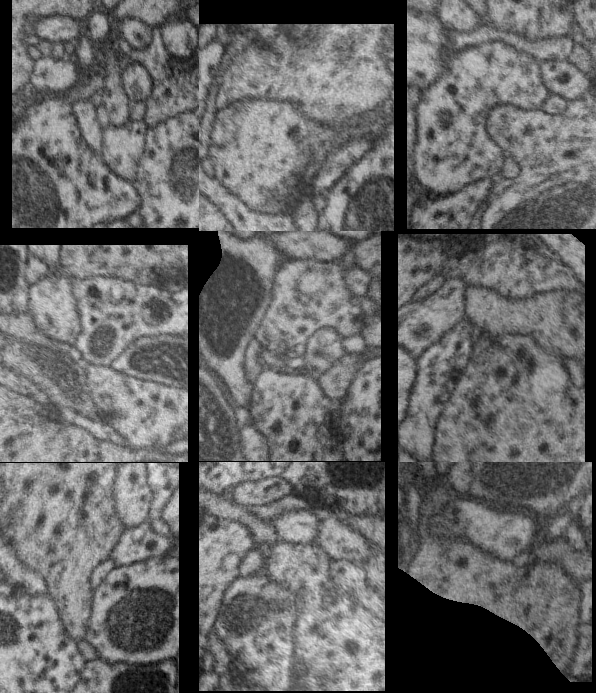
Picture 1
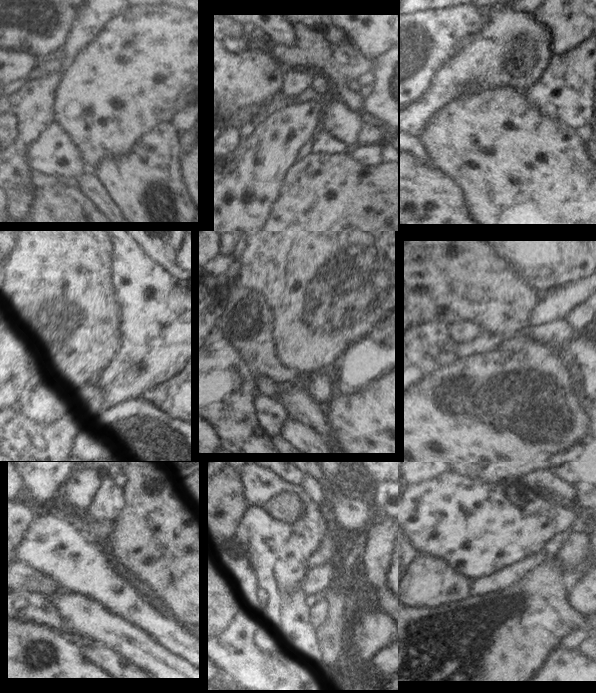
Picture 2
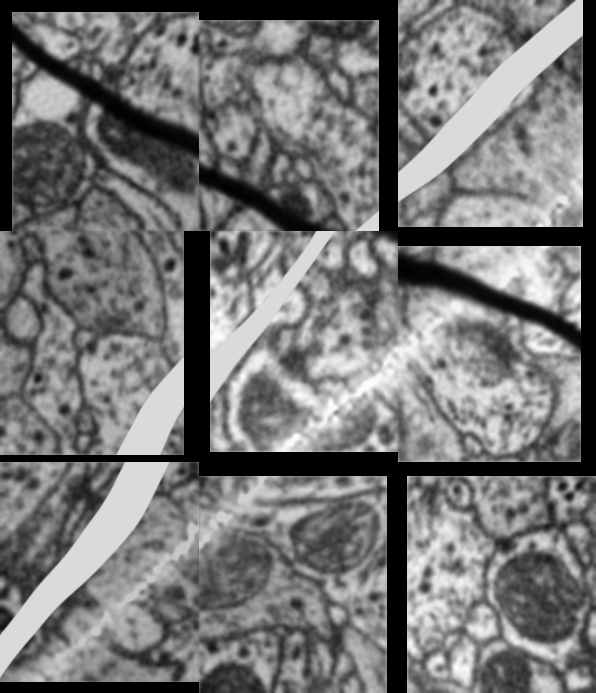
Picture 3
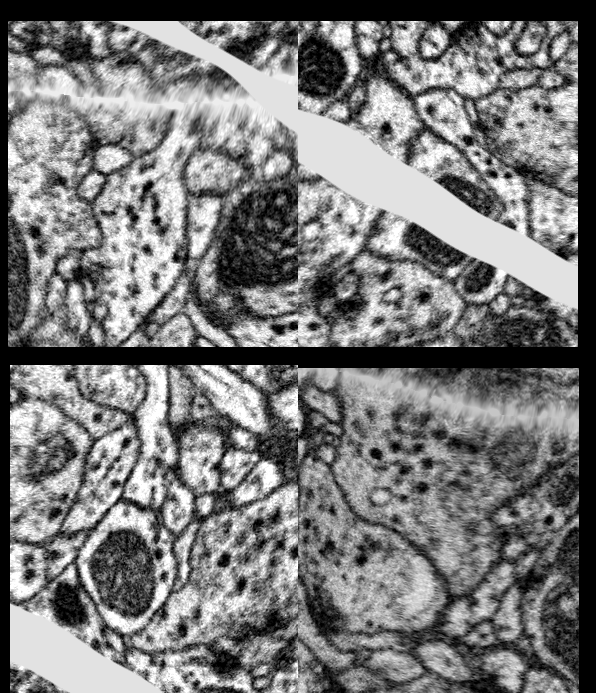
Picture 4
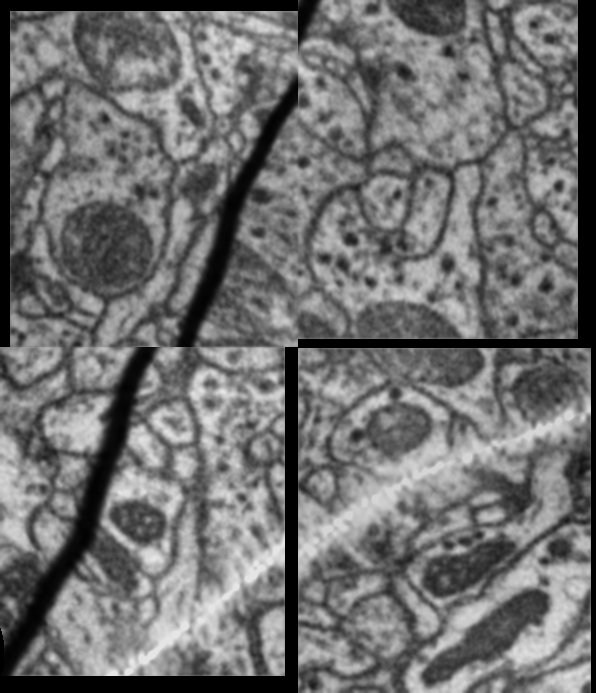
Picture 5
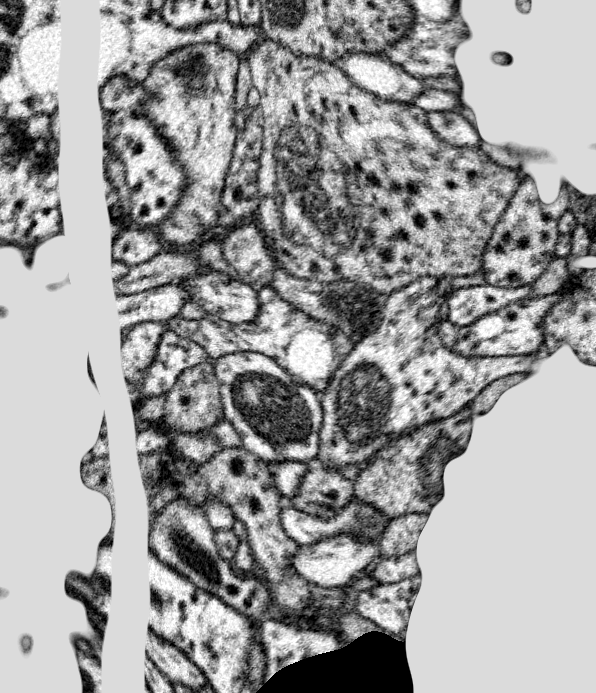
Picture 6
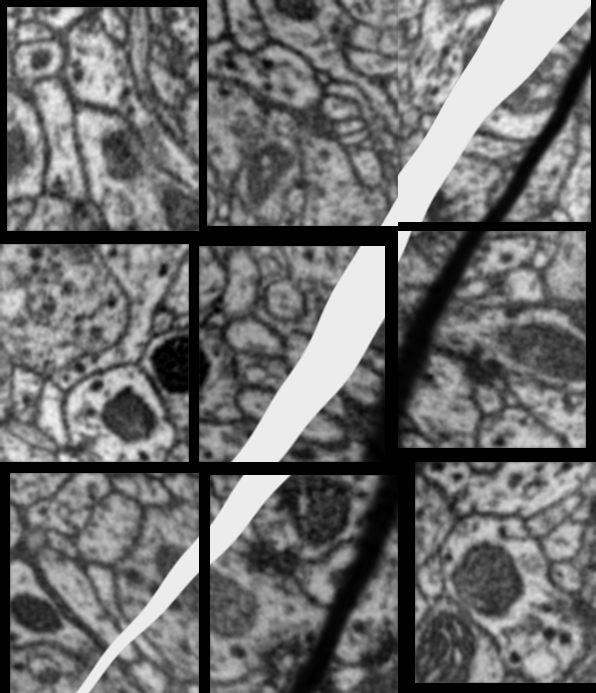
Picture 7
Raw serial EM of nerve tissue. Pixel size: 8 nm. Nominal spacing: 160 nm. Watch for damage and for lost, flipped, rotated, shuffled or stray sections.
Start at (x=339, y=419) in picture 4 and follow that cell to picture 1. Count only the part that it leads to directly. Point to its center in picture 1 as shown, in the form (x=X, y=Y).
(x=58, y=27)

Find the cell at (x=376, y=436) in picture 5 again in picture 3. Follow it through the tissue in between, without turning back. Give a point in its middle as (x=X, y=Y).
(x=125, y=389)

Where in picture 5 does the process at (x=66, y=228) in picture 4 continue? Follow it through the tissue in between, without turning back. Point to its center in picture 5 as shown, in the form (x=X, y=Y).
(x=105, y=355)

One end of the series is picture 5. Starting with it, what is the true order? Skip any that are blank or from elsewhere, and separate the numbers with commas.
5, 6, 2, 4, 1, 7, 3

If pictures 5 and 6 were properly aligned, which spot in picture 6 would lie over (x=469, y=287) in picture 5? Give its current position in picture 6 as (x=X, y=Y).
(x=436, y=422)

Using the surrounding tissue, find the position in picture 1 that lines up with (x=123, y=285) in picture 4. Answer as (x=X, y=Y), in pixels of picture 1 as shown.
(x=458, y=131)

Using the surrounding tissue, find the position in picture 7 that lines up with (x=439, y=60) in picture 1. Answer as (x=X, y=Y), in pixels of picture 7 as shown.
(x=482, y=536)

